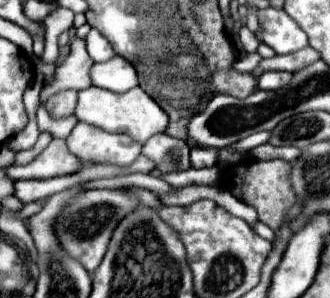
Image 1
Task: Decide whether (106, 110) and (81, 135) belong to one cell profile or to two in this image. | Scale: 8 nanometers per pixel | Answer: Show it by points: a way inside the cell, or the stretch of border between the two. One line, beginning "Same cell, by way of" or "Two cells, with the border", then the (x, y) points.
Two cells, with the border (79, 121), (84, 121), (86, 124), (91, 124), (96, 128), (104, 129), (104, 132), (124, 133), (125, 135), (131, 136), (137, 143), (143, 145)

